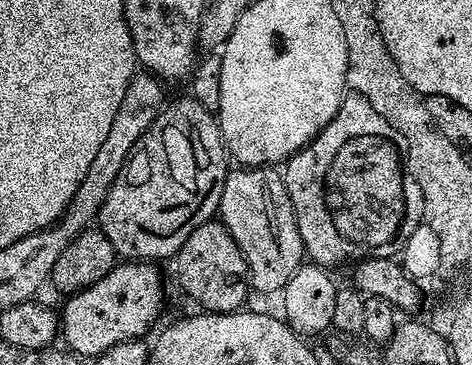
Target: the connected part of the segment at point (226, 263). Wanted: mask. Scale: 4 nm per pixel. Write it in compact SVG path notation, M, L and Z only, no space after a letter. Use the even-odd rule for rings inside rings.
M220 220L199 224L199 228L195 228L187 240L183 240L183 248L179 248L175 256L176 262L177 278L186 296L194 298L202 311L230 314L232 310L242 309L246 305L245 297L251 294L247 260L239 244L235 244L231 232L227 232Z

